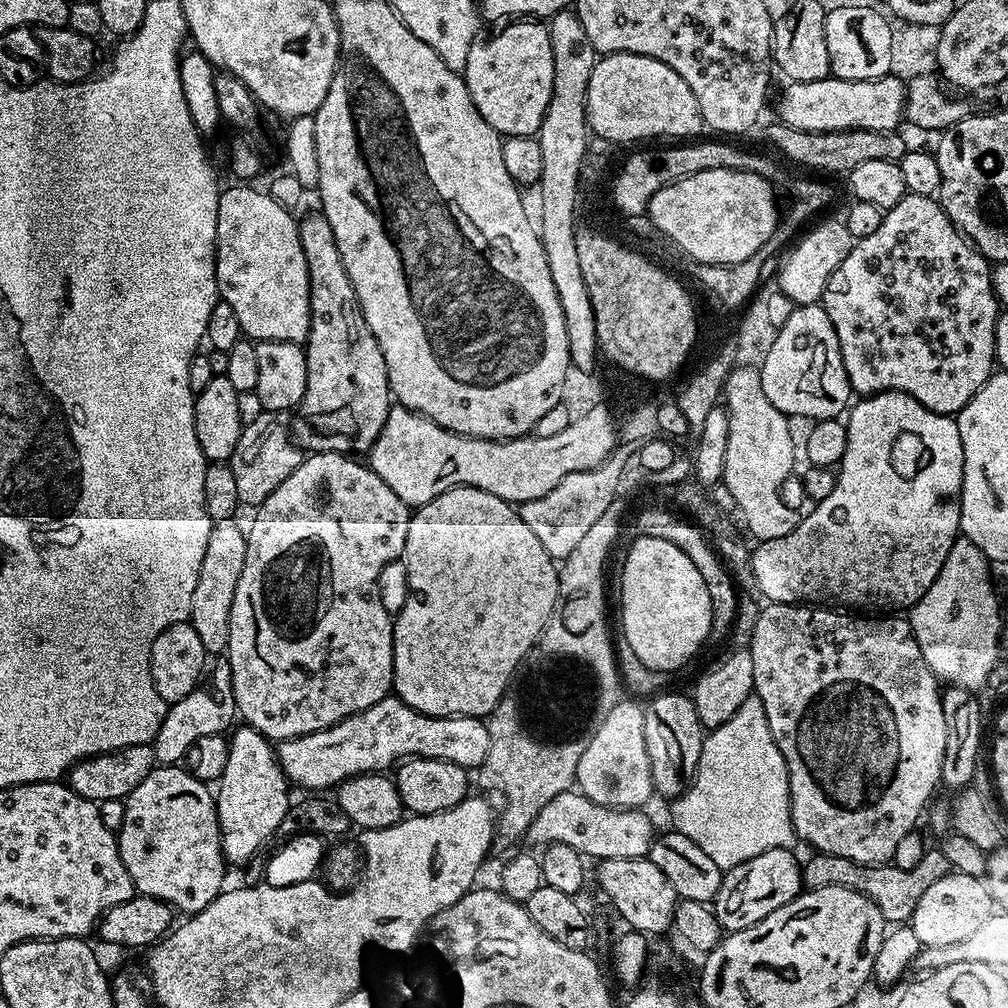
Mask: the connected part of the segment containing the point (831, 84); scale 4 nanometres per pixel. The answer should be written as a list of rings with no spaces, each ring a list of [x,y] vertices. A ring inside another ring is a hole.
[[[889,74],[877,80],[816,80],[816,88],[808,88],[808,120],[802,130],[811,132],[837,132],[861,128],[894,132],[905,119],[904,90],[906,84],[896,74]]]

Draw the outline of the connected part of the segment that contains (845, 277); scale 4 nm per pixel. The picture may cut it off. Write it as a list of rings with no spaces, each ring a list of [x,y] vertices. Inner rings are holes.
[[[905,194],[898,202],[898,206],[887,209],[882,218],[882,226],[878,226],[874,234],[855,241],[850,254],[842,258],[842,266],[838,266],[834,274],[830,274],[830,282],[826,282],[822,303],[834,326],[834,334],[838,334],[838,346],[842,350],[842,366],[846,366],[846,378],[850,382],[853,393],[861,397],[872,396],[875,392],[901,392],[910,394],[910,398],[922,402],[926,410],[934,410],[943,416],[952,416],[962,411],[966,402],[974,398],[976,391],[987,382],[994,371],[996,319],[1000,317],[1002,308],[992,289],[992,264],[953,226],[939,199]]]

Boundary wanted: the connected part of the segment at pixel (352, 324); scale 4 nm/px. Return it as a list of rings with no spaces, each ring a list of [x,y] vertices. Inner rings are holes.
[[[315,211],[309,216],[301,215],[298,220],[298,238],[302,242],[302,254],[306,254],[306,270],[310,278],[310,330],[306,341],[306,394],[291,417],[291,439],[309,453],[367,454],[386,422],[390,407],[386,358],[382,358],[382,350],[370,326],[366,326],[350,274],[346,274],[342,254],[338,254],[338,242],[334,242],[334,229],[330,222],[326,222],[323,211]]]

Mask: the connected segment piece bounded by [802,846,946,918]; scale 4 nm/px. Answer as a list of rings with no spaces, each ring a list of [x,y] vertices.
[[[925,847],[924,853],[911,867],[899,867],[894,863],[873,862],[872,860],[854,860],[850,856],[834,854],[833,852],[813,851],[809,860],[802,864],[802,876],[808,884],[821,884],[822,882],[838,882],[839,884],[853,884],[871,896],[872,901],[880,908],[885,917],[903,917],[905,910],[914,902],[914,894],[926,886],[934,878],[941,876],[946,871],[944,857],[935,847]]]

